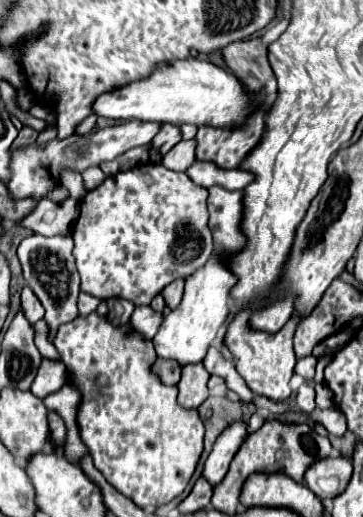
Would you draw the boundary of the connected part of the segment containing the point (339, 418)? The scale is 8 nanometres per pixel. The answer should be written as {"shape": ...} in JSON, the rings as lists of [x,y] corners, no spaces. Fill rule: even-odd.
{"shape":[[[329,407],[325,411],[317,411],[315,415],[311,415],[313,421],[323,423],[323,427],[331,433],[331,435],[343,435],[347,431],[347,421],[345,415],[337,409],[337,407]]]}

